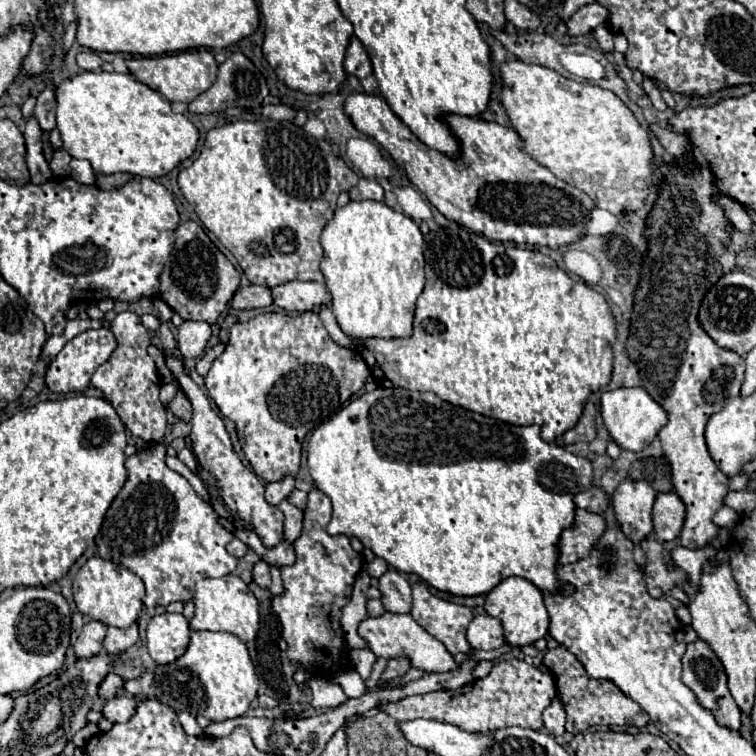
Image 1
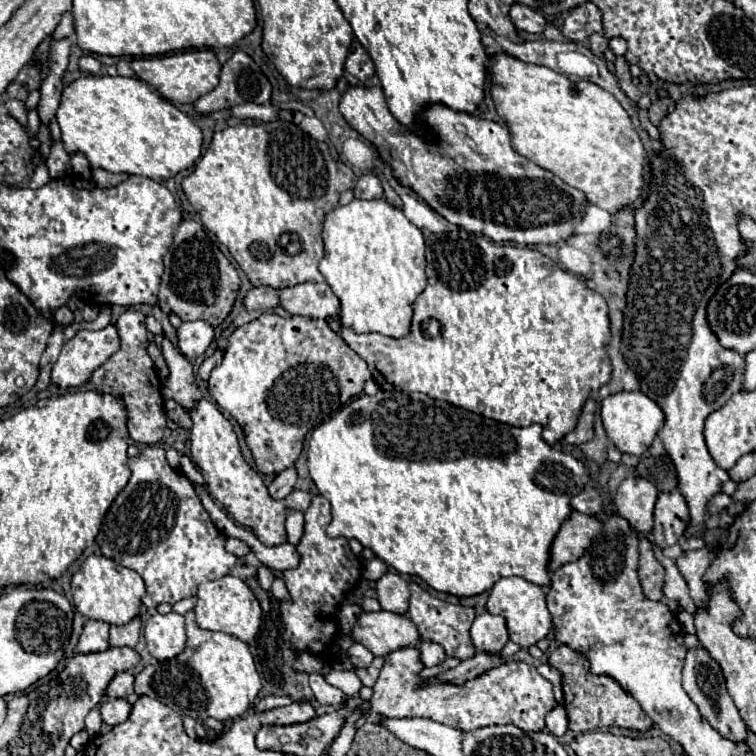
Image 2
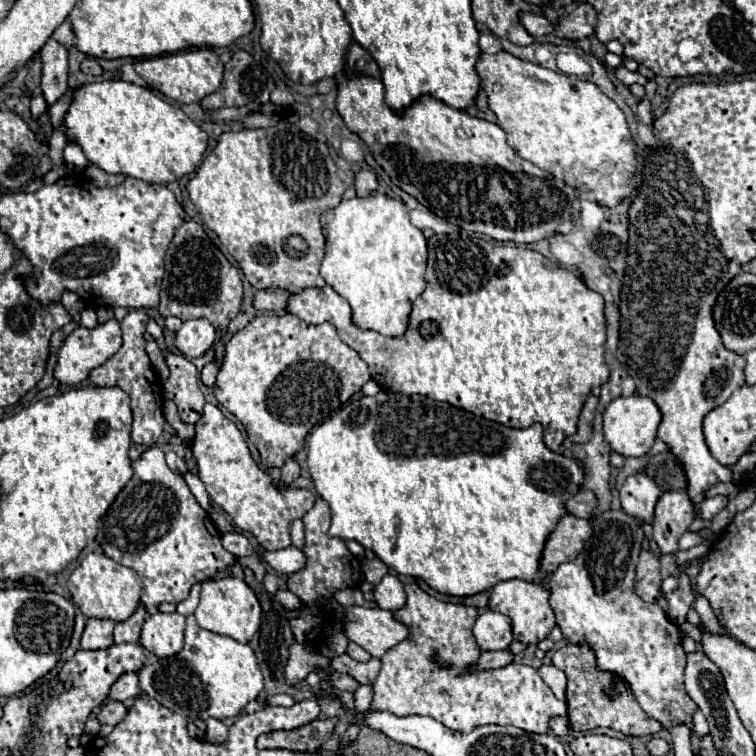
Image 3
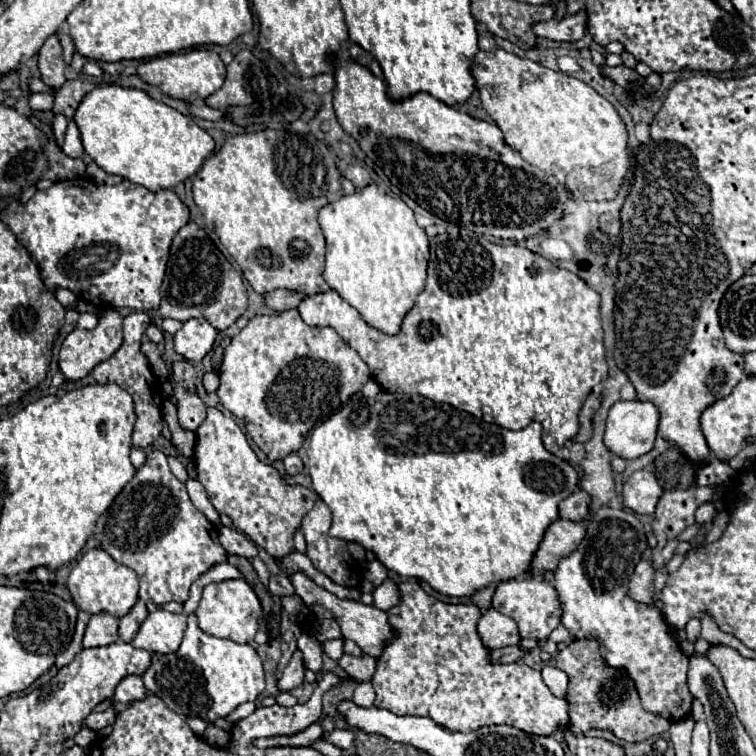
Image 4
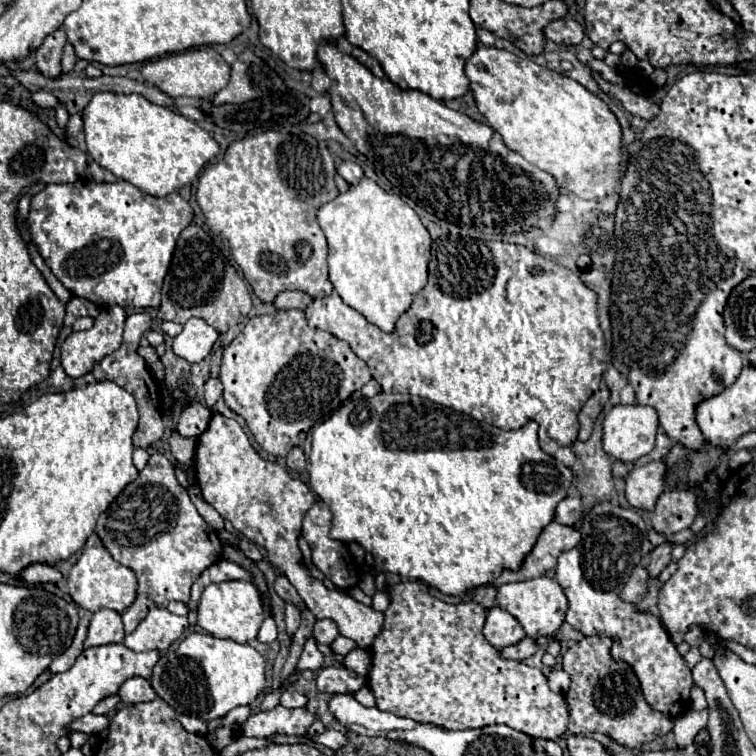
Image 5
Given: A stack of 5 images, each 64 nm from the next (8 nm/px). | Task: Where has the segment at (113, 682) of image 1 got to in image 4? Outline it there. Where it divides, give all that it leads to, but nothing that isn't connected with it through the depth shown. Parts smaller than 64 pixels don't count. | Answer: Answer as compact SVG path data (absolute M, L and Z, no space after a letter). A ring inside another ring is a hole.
M126 676L120 680L120 684L116 686L114 690L114 702L122 702L122 704L128 704L128 702L134 702L134 700L140 700L146 696L146 690L144 690L144 684L142 684L142 678L140 676Z

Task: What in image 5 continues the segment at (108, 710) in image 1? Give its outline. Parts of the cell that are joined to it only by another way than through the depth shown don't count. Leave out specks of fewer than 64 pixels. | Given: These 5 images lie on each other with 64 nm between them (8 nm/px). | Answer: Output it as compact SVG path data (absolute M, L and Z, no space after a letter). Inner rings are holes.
M86 714L84 718L78 718L76 722L72 722L72 732L86 732L86 734L98 734L102 730L106 730L110 724L108 716L98 716L98 714Z

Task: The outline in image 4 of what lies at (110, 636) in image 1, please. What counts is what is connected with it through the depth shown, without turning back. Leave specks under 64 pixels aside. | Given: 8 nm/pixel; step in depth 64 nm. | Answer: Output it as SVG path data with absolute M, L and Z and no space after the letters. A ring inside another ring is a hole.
M138 600L136 606L124 618L118 620L118 636L120 636L120 640L132 642L136 632L138 632L138 628L140 628L140 624L144 622L146 616L148 616L146 604L144 604L144 600Z

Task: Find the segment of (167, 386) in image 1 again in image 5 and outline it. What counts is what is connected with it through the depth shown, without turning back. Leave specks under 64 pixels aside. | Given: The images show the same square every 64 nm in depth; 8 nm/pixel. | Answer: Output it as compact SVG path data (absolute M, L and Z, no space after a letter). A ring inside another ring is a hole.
M200 402L186 404L184 410L182 410L182 414L180 414L180 420L178 420L176 428L186 438L198 438L208 428L210 414L212 412L206 406L202 406Z

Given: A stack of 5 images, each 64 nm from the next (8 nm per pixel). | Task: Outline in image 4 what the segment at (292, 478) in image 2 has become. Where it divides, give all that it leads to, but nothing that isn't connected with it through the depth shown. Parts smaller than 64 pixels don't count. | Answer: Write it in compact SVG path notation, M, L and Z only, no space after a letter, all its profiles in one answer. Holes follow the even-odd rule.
M288 454L288 456L284 458L284 468L286 468L286 474L288 474L288 476L296 476L296 474L302 472L304 464L302 464L302 460L300 460L298 454Z

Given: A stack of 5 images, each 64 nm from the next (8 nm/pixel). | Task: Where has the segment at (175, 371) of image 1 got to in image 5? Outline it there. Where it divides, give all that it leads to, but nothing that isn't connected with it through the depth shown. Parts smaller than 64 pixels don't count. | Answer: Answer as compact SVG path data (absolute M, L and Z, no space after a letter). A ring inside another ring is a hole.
M218 412L212 414L208 428L198 436L194 464L204 500L212 504L224 520L230 520L240 534L266 548L268 560L284 572L290 584L298 590L306 608L318 620L334 620L342 636L354 640L358 648L370 650L374 638L384 628L384 614L356 602L352 596L344 592L328 590L322 582L314 580L310 576L310 570L302 564L302 554L298 548L302 518L316 502L314 492L308 488L308 484L294 480L288 474L288 470L278 466L276 462L262 460L258 452L252 448L240 424Z

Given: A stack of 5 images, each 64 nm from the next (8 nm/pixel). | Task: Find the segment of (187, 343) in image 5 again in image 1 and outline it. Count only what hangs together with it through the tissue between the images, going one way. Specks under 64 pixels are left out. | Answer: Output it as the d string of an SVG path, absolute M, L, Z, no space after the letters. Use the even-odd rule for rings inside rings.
M182 322L178 330L178 350L184 358L202 356L208 340L210 340L210 324L206 322Z

